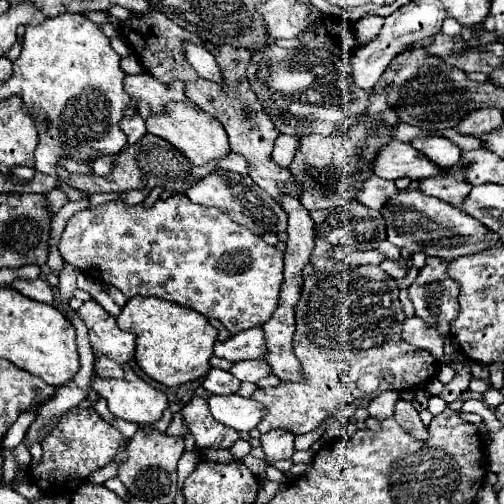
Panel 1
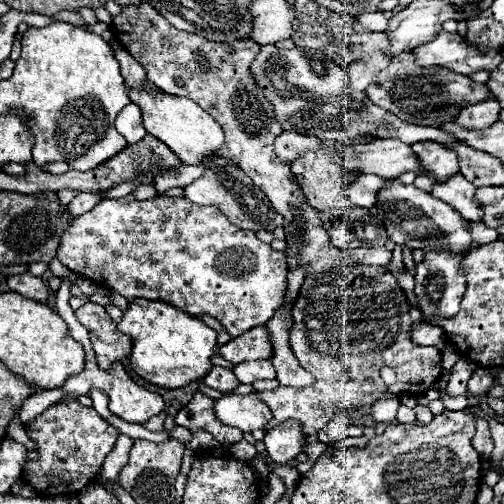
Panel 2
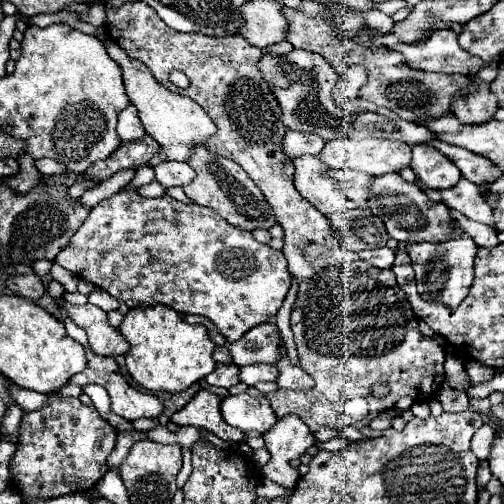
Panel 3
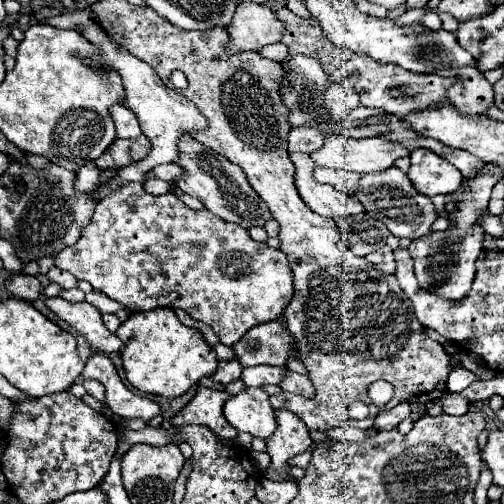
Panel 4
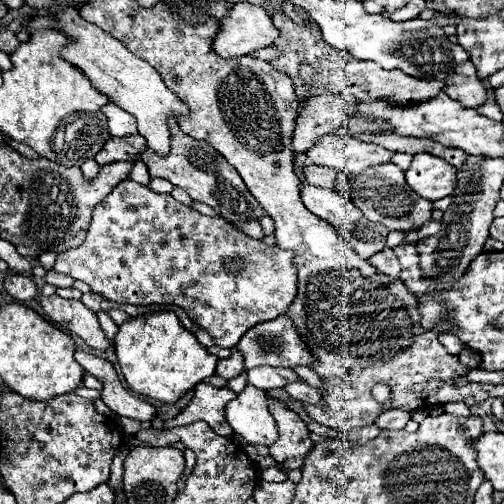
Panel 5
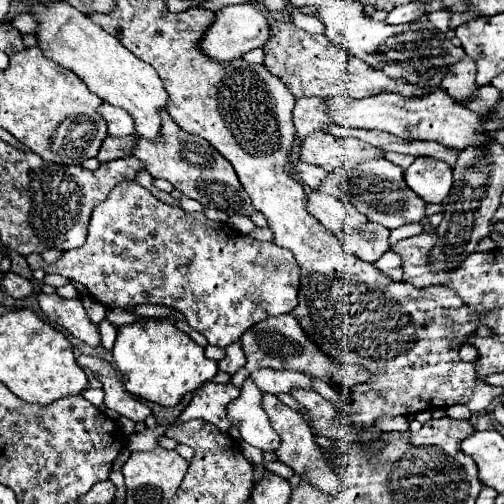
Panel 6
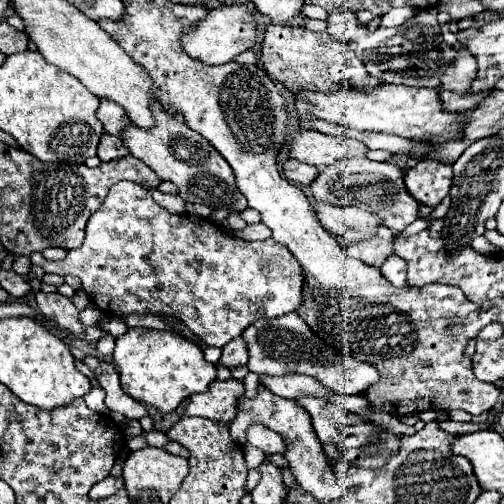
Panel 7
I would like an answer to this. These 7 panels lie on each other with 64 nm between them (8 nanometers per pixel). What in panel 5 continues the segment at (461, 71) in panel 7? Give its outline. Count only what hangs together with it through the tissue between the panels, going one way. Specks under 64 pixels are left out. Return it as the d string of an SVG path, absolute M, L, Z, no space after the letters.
M470 60L466 64L458 64L448 74L448 78L444 80L444 92L448 92L450 98L458 100L466 108L476 108L488 96L484 82L476 78L476 68Z

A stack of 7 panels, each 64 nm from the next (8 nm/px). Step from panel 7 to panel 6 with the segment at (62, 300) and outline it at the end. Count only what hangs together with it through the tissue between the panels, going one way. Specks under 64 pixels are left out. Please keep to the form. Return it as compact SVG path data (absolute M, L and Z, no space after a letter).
M56 292L54 294L38 294L38 304L42 312L48 316L48 320L56 326L64 326L72 336L78 340L90 344L90 346L100 346L100 334L98 328L88 320L86 310L82 302L60 298Z

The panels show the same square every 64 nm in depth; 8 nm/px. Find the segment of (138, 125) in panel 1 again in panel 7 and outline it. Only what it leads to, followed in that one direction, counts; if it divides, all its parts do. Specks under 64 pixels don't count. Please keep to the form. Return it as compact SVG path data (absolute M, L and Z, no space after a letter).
M102 98L100 100L100 108L98 108L98 118L104 124L104 130L108 134L120 134L120 130L124 130L124 124L128 124L128 116L124 112L124 108L120 108L116 102Z

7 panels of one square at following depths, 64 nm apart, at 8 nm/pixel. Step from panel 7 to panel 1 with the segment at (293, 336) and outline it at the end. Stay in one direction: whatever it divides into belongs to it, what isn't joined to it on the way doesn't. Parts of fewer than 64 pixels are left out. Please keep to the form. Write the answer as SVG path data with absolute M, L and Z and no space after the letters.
M260 326L252 330L238 332L236 336L228 338L226 342L216 342L214 354L218 358L226 358L230 362L240 362L240 360L256 360L264 358L266 354L266 340L264 340L264 330Z

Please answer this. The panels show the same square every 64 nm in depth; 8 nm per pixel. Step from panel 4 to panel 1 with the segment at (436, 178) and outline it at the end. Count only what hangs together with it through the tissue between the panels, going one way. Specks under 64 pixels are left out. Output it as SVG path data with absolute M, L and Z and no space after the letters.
M424 136L412 140L412 146L424 154L430 162L434 162L440 170L452 170L460 162L460 148L446 138L440 136Z

